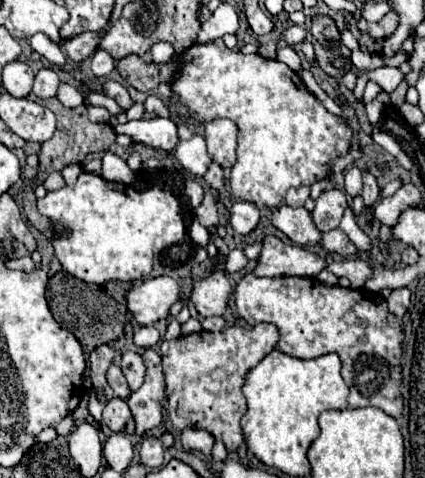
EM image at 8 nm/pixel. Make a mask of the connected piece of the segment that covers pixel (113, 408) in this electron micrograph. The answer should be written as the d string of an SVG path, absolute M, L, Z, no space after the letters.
M113 397L107 407L103 409L103 421L107 423L107 427L115 433L123 431L123 427L127 425L127 421L131 419L131 411L129 411L129 405L125 399L119 399L119 397Z

